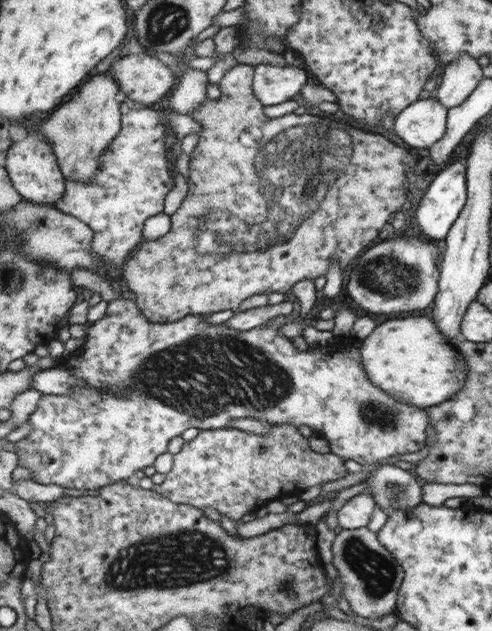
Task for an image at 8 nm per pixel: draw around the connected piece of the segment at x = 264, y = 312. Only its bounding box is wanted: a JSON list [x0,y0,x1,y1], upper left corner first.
[222,299,292,331]

